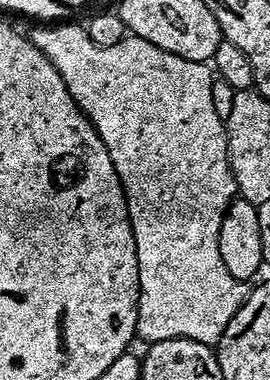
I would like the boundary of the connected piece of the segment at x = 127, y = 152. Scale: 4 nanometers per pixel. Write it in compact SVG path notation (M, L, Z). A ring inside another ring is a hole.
M60 21L55 25L36 25L38 27L30 31L30 38L32 44L39 49L44 56L50 61L50 65L54 65L54 69L58 69L58 73L62 77L62 81L66 81L66 89L70 89L70 97L74 97L74 101L80 110L87 115L88 120L94 125L94 129L98 133L98 137L102 137L102 141L106 145L106 149L110 153L110 161L114 161L114 169L118 169L118 177L122 181L122 189L124 190L124 196L128 202L128 216L130 217L130 225L134 229L134 245L136 246L136 252L138 253L138 285L140 286L140 296L138 297L138 321L136 322L137 336L142 340L145 339L145 344L151 345L158 341L166 341L167 339L193 339L199 343L207 343L209 345L215 345L216 342L222 337L222 333L226 329L226 325L230 325L230 317L234 317L234 313L238 313L238 309L244 303L244 298L248 296L250 290L247 282L230 277L230 272L226 270L226 265L222 265L222 253L218 253L218 233L220 232L220 226L222 225L222 217L226 213L226 209L232 203L233 199L237 198L238 192L236 189L236 178L232 172L232 166L228 160L228 133L226 130L225 120L218 117L218 113L214 109L214 93L212 92L212 80L214 78L214 71L208 63L199 63L198 61L186 61L186 57L178 57L174 53L166 53L166 49L158 49L158 45L150 45L150 41L146 41L142 37L133 35L131 33L125 34L122 41L118 41L116 45L94 45L94 41L90 41L87 30L83 26L80 27L76 23L70 23L71 21Z

